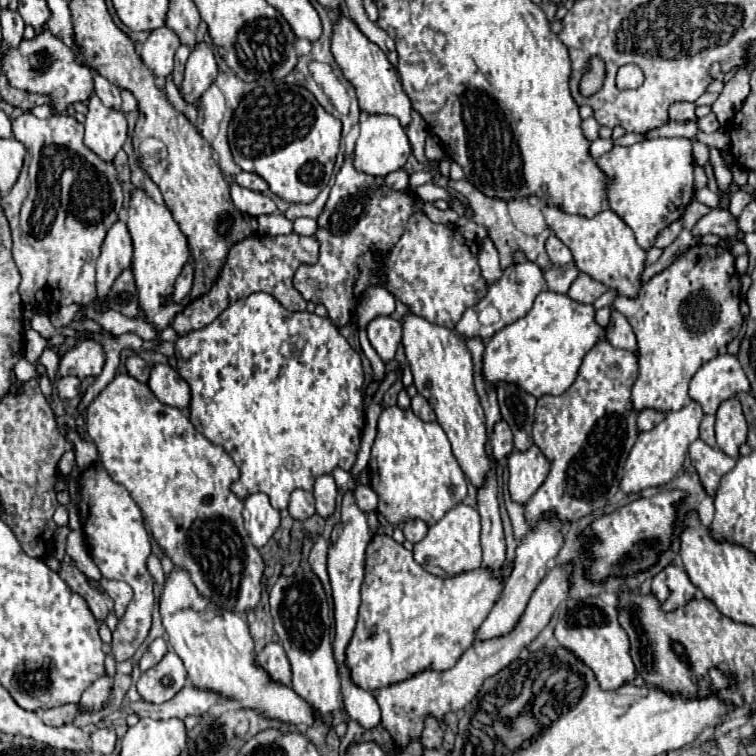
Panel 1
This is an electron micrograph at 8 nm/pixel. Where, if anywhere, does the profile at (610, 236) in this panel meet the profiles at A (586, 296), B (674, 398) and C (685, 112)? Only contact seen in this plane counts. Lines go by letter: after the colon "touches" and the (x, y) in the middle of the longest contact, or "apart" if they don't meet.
A: touches (595, 279)
B: touches (628, 296)
C: apart

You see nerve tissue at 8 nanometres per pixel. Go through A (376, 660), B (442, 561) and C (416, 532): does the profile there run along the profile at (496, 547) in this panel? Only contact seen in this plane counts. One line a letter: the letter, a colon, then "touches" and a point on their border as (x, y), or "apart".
A: touches (490, 570)
B: touches (479, 535)
C: apart

